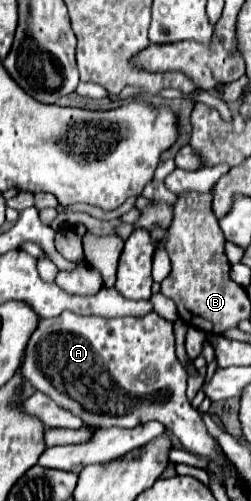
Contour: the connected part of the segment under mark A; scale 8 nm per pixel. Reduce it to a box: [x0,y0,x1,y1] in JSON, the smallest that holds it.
[21,310,217,458]

